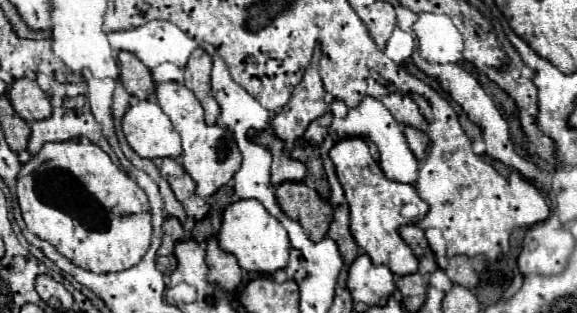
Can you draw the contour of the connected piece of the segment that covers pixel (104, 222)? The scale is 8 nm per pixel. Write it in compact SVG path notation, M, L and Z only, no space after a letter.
M65 140L65 142L47 142L39 154L35 154L27 164L23 164L19 176L17 176L17 200L19 200L19 208L23 212L23 220L29 228L29 232L33 232L35 236L39 236L41 240L47 240L49 244L53 244L57 248L59 254L63 254L65 258L69 258L75 266L89 270L89 272L99 272L99 274L107 274L107 272L121 272L127 270L131 266L135 266L143 254L147 252L149 244L151 244L151 208L147 202L145 192L137 186L135 180L131 180L119 166L113 164L113 160L93 142L73 142L73 140Z

